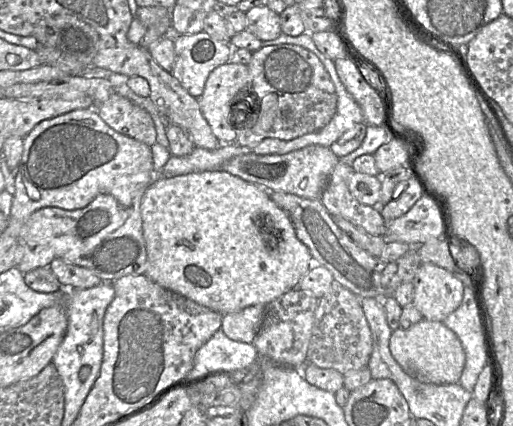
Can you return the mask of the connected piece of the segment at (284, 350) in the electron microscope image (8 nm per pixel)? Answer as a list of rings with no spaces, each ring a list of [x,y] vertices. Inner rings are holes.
[[[295,288],[267,304],[262,325],[252,342],[259,356],[277,365],[302,369],[308,363],[307,352],[318,301],[313,294]]]

